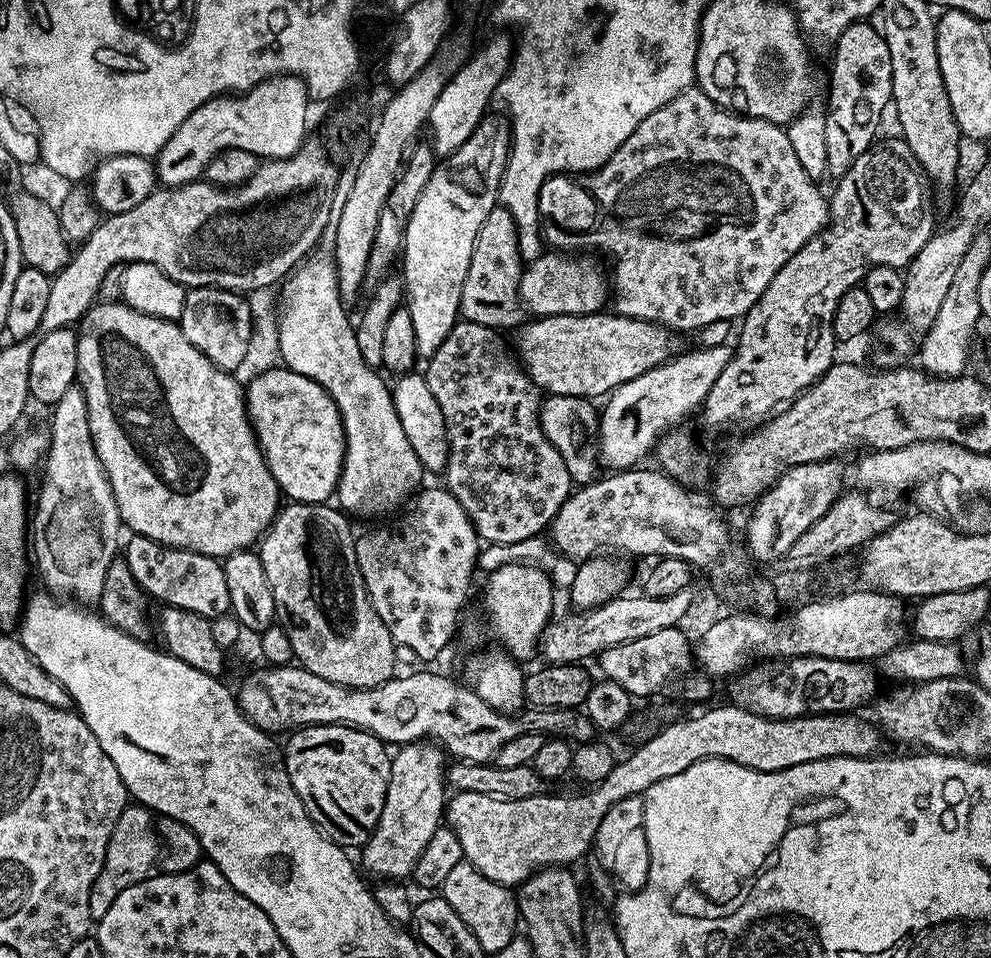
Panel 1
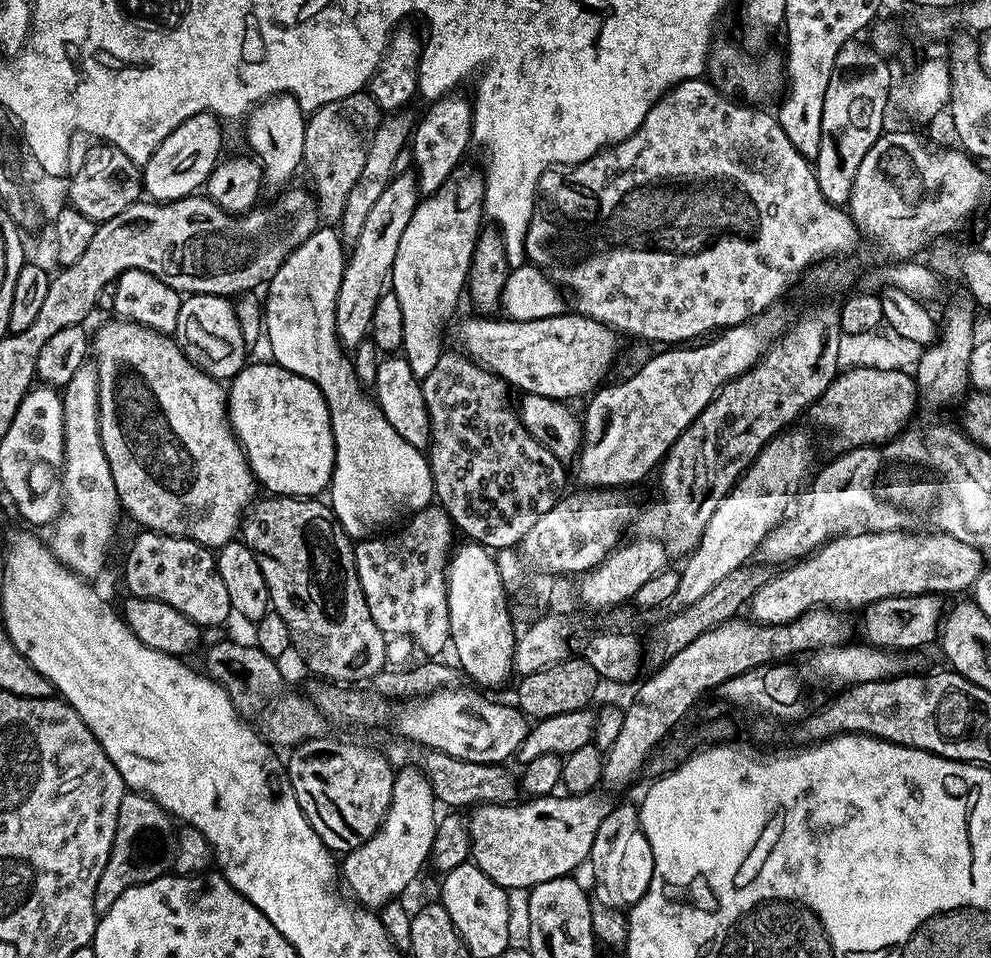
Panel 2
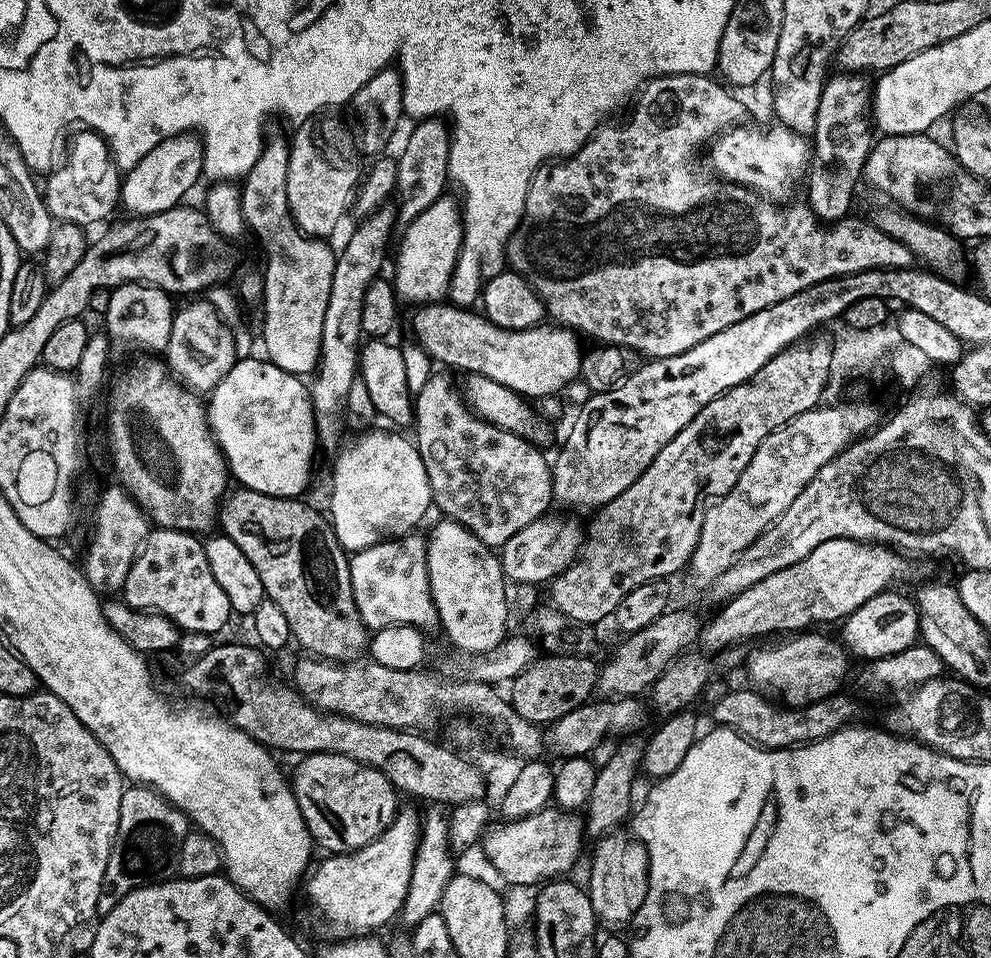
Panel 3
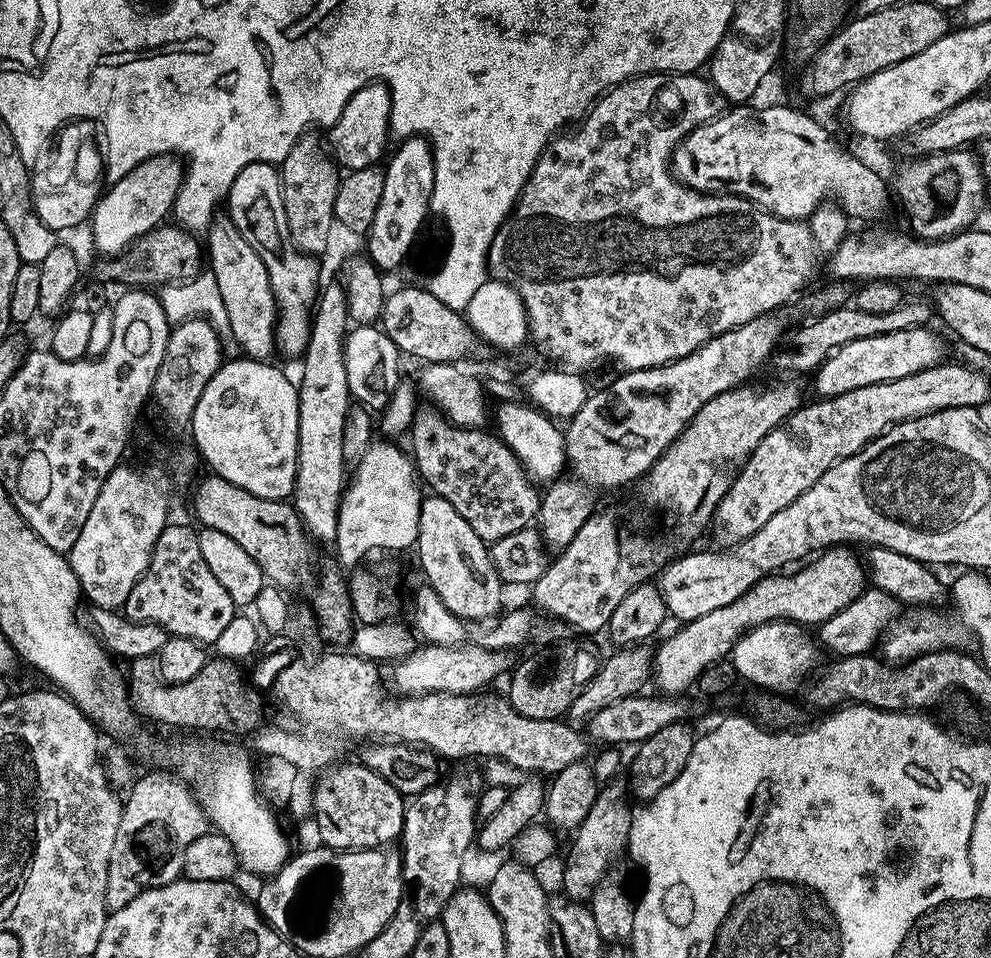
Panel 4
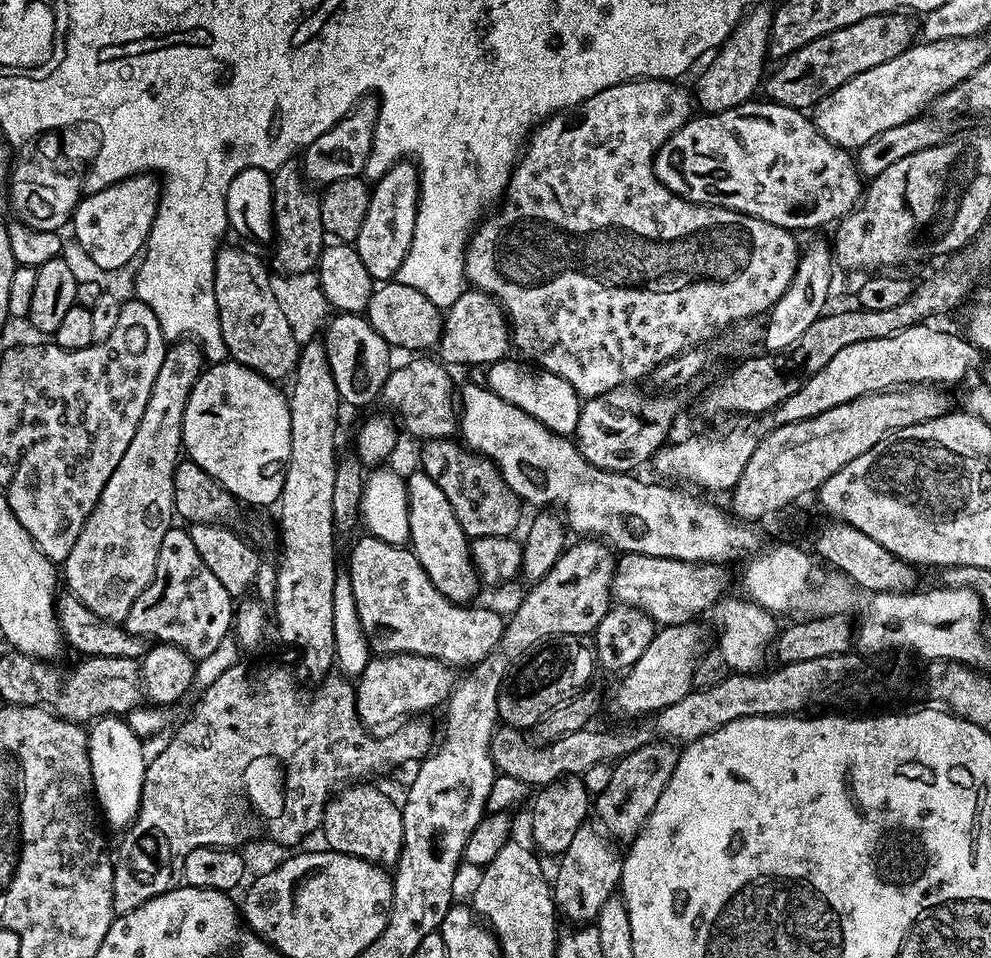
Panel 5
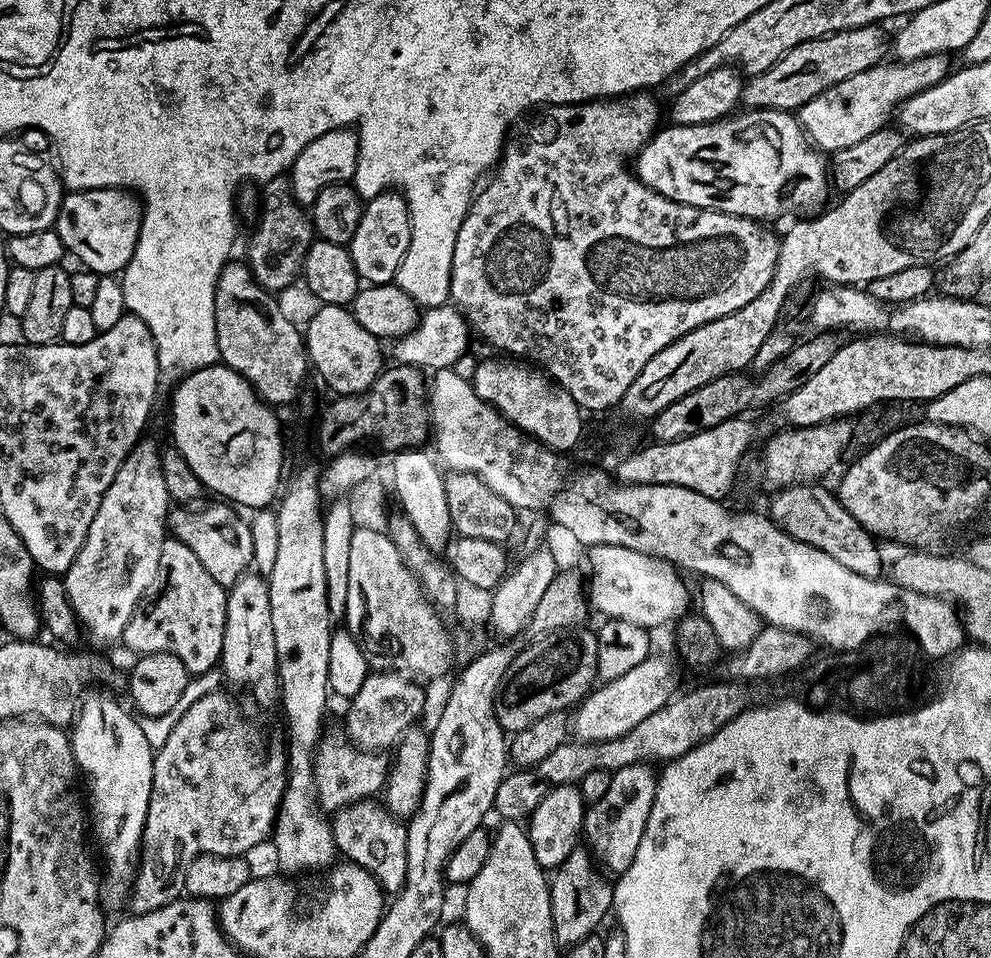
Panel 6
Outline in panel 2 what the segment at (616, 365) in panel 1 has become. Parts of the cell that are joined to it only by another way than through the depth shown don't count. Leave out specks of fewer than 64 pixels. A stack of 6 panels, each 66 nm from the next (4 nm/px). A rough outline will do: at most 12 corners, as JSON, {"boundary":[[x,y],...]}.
{"boundary":[[561,314],[456,328],[464,355],[521,393],[601,387],[621,341]]}

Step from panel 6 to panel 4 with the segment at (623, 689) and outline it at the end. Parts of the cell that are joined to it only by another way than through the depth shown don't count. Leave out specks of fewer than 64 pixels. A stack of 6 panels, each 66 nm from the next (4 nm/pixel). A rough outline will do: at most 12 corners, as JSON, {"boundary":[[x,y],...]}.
{"boundary":[[844,548],[681,623],[655,649],[664,696],[687,693],[771,620],[818,626],[865,590]]}

